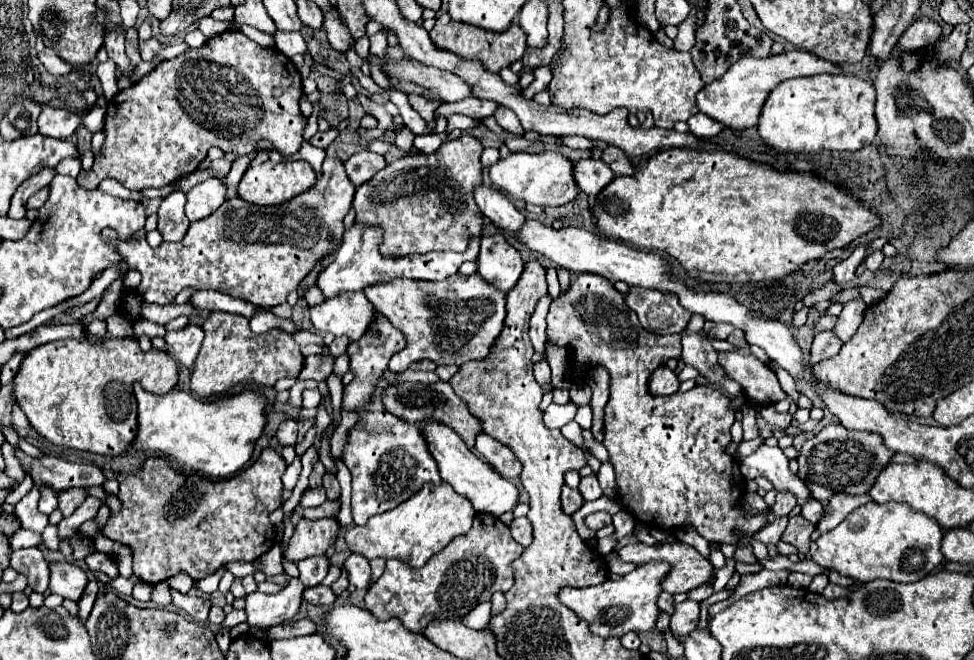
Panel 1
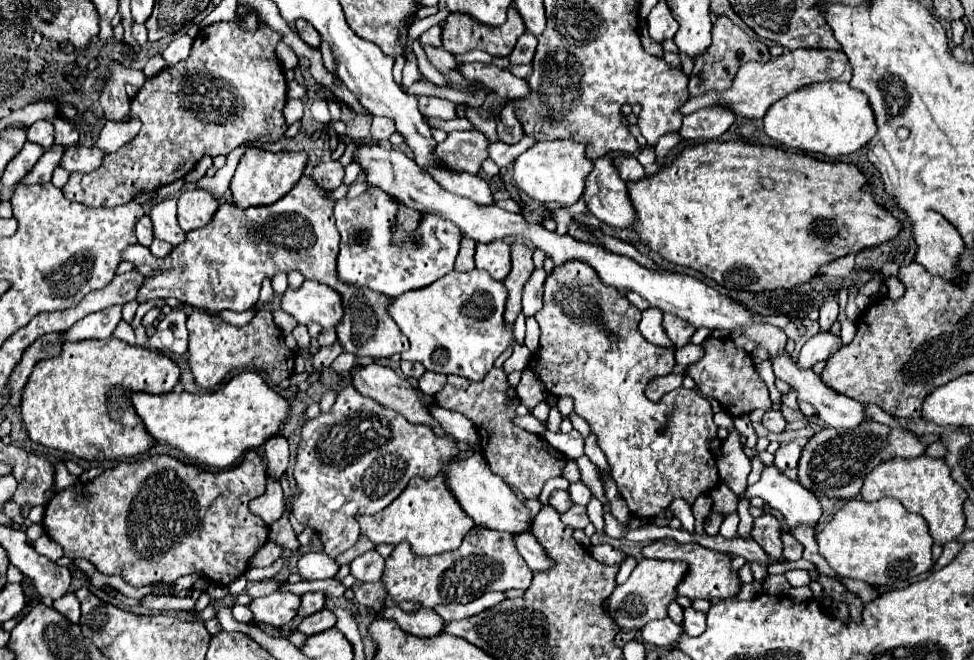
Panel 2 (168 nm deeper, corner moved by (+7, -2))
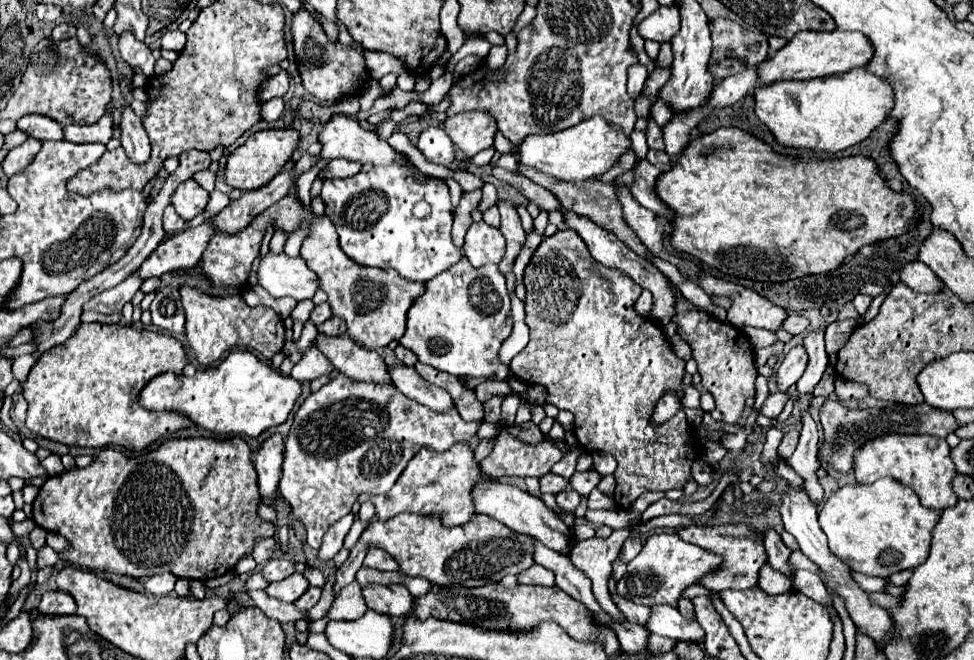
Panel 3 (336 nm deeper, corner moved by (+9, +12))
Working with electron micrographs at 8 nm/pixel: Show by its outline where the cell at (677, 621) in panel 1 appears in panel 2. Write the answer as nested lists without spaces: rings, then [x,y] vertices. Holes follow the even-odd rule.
[[[685,607],[683,609],[683,629],[687,635],[691,637],[697,637],[705,631],[705,613],[701,611],[695,611],[693,607]]]

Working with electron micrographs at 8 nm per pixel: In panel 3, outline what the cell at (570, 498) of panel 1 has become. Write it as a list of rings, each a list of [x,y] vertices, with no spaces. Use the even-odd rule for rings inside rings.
[[[547,473],[547,475],[543,475],[539,479],[541,493],[553,493],[553,495],[557,495],[563,489],[567,489],[567,485],[569,485],[569,481],[563,479],[563,477],[559,477],[559,475],[555,475],[555,473]]]

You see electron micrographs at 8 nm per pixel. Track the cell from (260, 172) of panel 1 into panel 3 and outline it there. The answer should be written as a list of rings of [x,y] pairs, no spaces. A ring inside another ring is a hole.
[[[267,129],[249,135],[241,147],[229,153],[225,165],[225,181],[235,189],[247,189],[247,191],[259,189],[283,169],[291,153],[297,149],[297,143],[299,143],[299,133],[295,129]]]

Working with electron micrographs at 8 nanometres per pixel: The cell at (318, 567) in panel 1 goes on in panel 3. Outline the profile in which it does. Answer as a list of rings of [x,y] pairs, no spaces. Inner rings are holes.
[[[345,515],[341,517],[341,521],[337,521],[337,525],[331,525],[323,537],[323,545],[319,549],[319,559],[321,561],[331,561],[333,555],[343,547],[343,539],[347,535],[347,531],[351,529],[353,523],[353,515]]]

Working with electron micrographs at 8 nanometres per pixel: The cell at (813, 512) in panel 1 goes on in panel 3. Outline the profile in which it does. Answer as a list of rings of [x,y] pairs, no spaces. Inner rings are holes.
[[[853,571],[853,579],[857,579],[857,583],[869,593],[883,593],[885,591],[885,581],[879,577],[869,577],[869,575],[861,575],[861,573]]]

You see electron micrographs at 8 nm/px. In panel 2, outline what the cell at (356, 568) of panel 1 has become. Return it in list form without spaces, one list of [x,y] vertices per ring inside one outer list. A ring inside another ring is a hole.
[[[367,551],[351,563],[351,575],[363,583],[377,583],[383,575],[385,559],[377,551]]]

